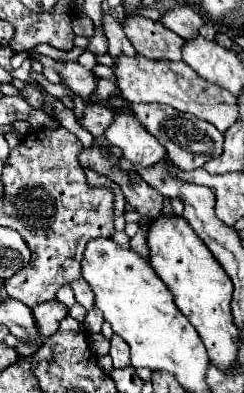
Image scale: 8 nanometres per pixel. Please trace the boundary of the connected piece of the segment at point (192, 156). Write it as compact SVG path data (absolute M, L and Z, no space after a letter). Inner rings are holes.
M130 103L130 109L136 113L138 121L160 141L170 161L182 171L200 169L206 161L222 155L224 135L212 123L206 123L190 113L182 113L160 103Z

